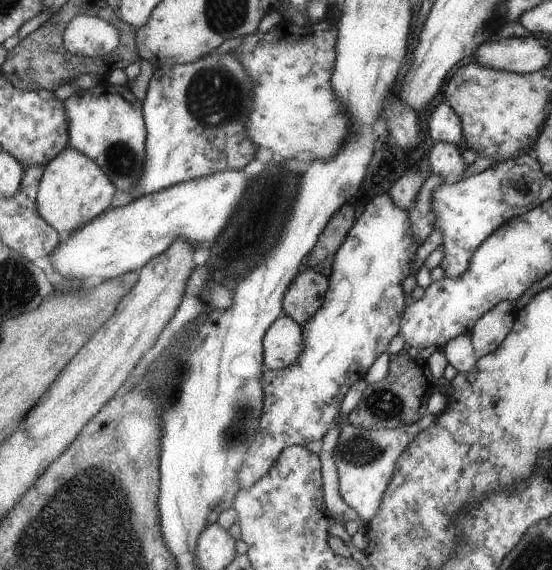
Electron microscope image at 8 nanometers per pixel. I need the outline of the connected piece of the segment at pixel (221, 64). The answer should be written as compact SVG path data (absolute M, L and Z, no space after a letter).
M212 53L187 64L155 66L146 97L147 149L143 177L130 192L134 197L155 194L177 183L228 170L244 170L255 159L258 146L247 134L247 121L253 111L253 83L238 55Z

